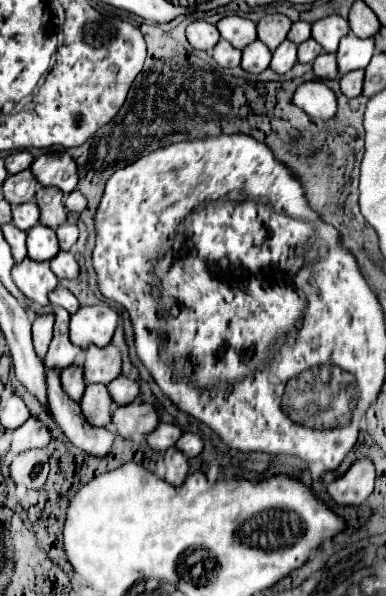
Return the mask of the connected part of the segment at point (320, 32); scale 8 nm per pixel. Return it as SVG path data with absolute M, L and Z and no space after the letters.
M327 16L319 22L313 24L311 28L311 38L315 42L319 42L323 46L325 52L337 52L337 46L339 46L339 40L343 36L347 36L351 30L349 30L349 22L341 16Z

